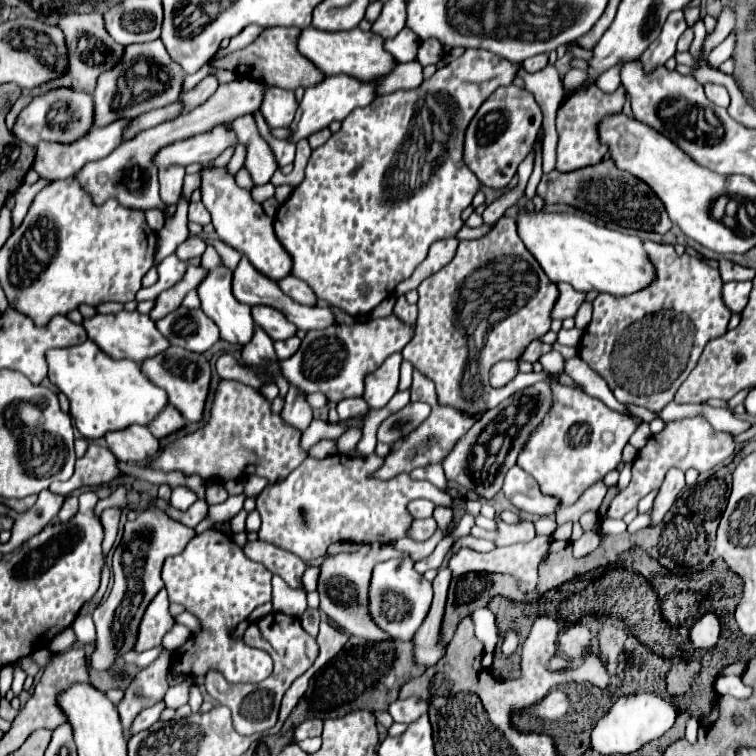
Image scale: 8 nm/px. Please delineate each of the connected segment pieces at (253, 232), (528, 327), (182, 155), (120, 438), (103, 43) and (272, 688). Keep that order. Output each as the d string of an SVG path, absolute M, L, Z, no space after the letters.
M202 170L202 202L208 208L212 216L212 224L216 228L218 238L236 248L240 254L244 254L250 264L270 280L282 280L292 274L292 256L282 248L274 234L272 218L268 218L258 202L252 200L248 190L242 190L234 184L234 176L230 176L226 170Z
M518 206L510 208L484 238L460 240L454 260L418 286L418 328L414 338L402 350L404 360L412 362L412 366L434 380L440 406L450 406L470 416L480 416L496 408L504 398L516 392L508 388L492 388L488 370L500 360L518 360L532 340L550 330L550 310L558 298L556 284L546 280L538 262L526 252L526 246L518 238L516 214Z
M216 126L210 132L170 144L170 148L162 148L162 152L158 152L158 168L168 168L172 164L188 166L194 162L208 164L218 158L226 148L236 144L238 136L234 134L234 130Z
M134 426L124 432L110 432L106 436L110 452L122 462L146 464L160 452L160 442L148 432L148 428Z
M96 12L62 16L58 26L66 32L66 38L68 38L68 44L70 44L70 72L66 76L54 80L54 84L58 88L72 88L72 90L82 90L82 92L96 90L98 76L106 70L114 68L118 62L122 62L124 46L116 44L110 38L110 34L104 28L104 18Z
M270 612L268 616L260 618L258 622L252 622L244 632L244 644L264 650L274 660L272 674L258 682L258 684L234 684L228 682L220 672L210 670L206 674L206 690L208 694L222 706L228 706L232 710L232 722L234 730L242 736L250 736L254 732L264 732L272 728L278 720L278 708L284 692L290 688L290 684L302 676L316 660L318 656L318 644L316 640L300 626L300 620L296 616L288 616L282 612Z

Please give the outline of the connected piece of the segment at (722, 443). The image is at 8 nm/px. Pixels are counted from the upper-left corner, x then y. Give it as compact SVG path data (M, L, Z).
M684 418L678 422L666 424L666 428L660 434L650 436L646 446L642 450L638 450L638 456L634 458L634 464L632 464L632 482L624 492L620 492L612 500L606 516L624 518L630 510L634 510L638 506L638 502L646 494L650 494L652 490L658 490L658 486L662 484L662 480L670 468L680 468L684 472L688 468L696 468L698 472L710 472L718 464L724 464L724 460L728 460L734 454L734 448L736 446L732 442L732 436L712 430L712 426L704 418Z

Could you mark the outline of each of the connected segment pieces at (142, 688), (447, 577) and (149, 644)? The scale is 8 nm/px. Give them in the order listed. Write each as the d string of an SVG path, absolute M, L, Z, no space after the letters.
M162 654L154 664L144 668L134 678L134 682L128 686L128 690L124 694L124 700L118 706L126 740L130 740L130 736L132 736L130 734L130 726L132 726L134 718L144 708L150 708L156 702L164 700L164 696L168 692L168 682L166 682L168 666L170 666L170 658L166 654Z
M448 566L440 568L438 576L434 578L432 608L430 608L422 628L418 630L418 636L414 636L414 662L418 666L430 668L446 654L448 644L442 638L442 620L444 620L444 608L446 608L450 580L452 580L452 572Z
M162 588L154 600L148 604L142 620L140 620L140 628L138 628L138 638L134 644L136 652L144 652L150 648L156 648L162 644L162 638L166 636L166 632L172 630L172 626L176 624L174 618L168 612L170 608L170 600L168 600L168 592L166 588Z

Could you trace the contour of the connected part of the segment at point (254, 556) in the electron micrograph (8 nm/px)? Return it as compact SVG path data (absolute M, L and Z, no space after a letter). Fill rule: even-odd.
M262 540L248 542L244 546L244 554L254 562L264 564L272 574L278 574L290 588L304 590L304 584L300 580L302 580L302 574L306 572L306 564L298 560L298 556L284 552L280 548L274 548L272 544L266 544Z

